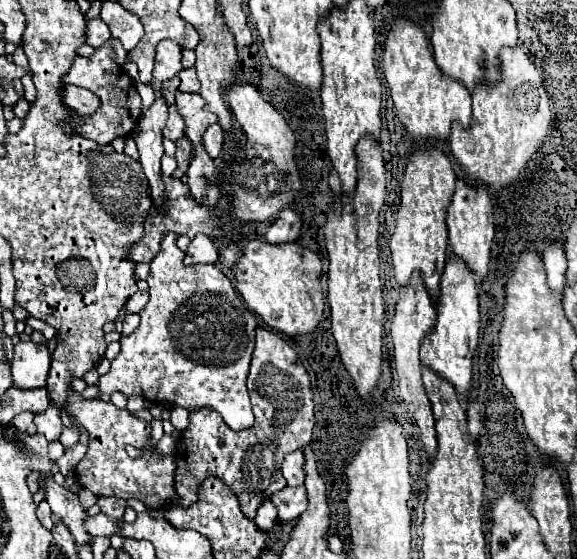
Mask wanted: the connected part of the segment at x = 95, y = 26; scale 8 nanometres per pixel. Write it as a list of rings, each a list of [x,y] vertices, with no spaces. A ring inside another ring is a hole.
[[[95,17],[95,19],[87,21],[85,33],[87,33],[87,43],[93,45],[93,47],[105,45],[105,41],[111,37],[111,33],[107,31],[107,23],[103,23],[101,17]]]

